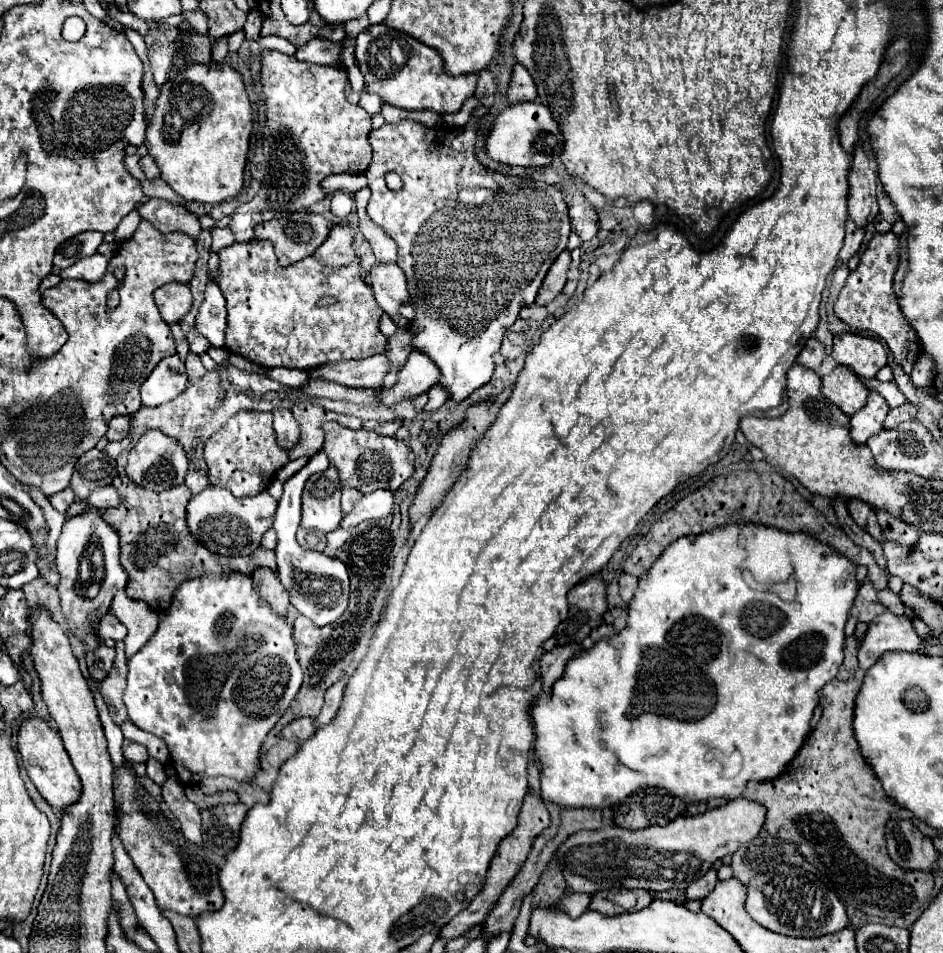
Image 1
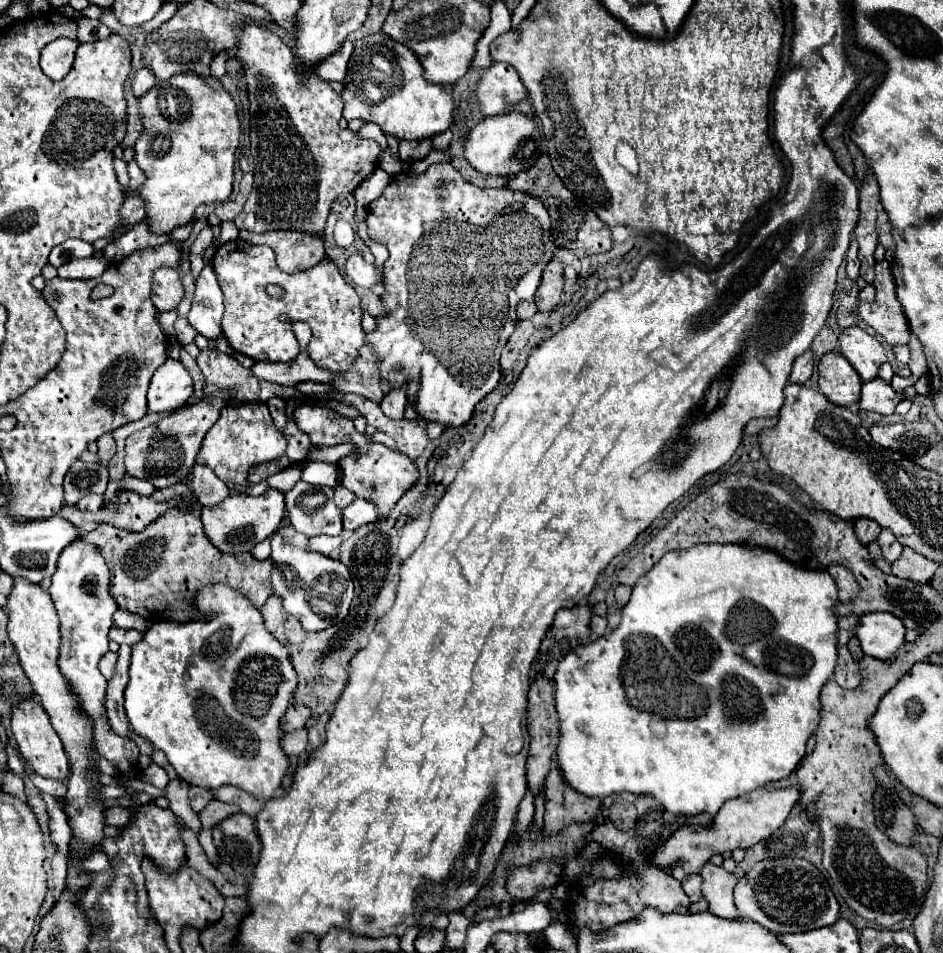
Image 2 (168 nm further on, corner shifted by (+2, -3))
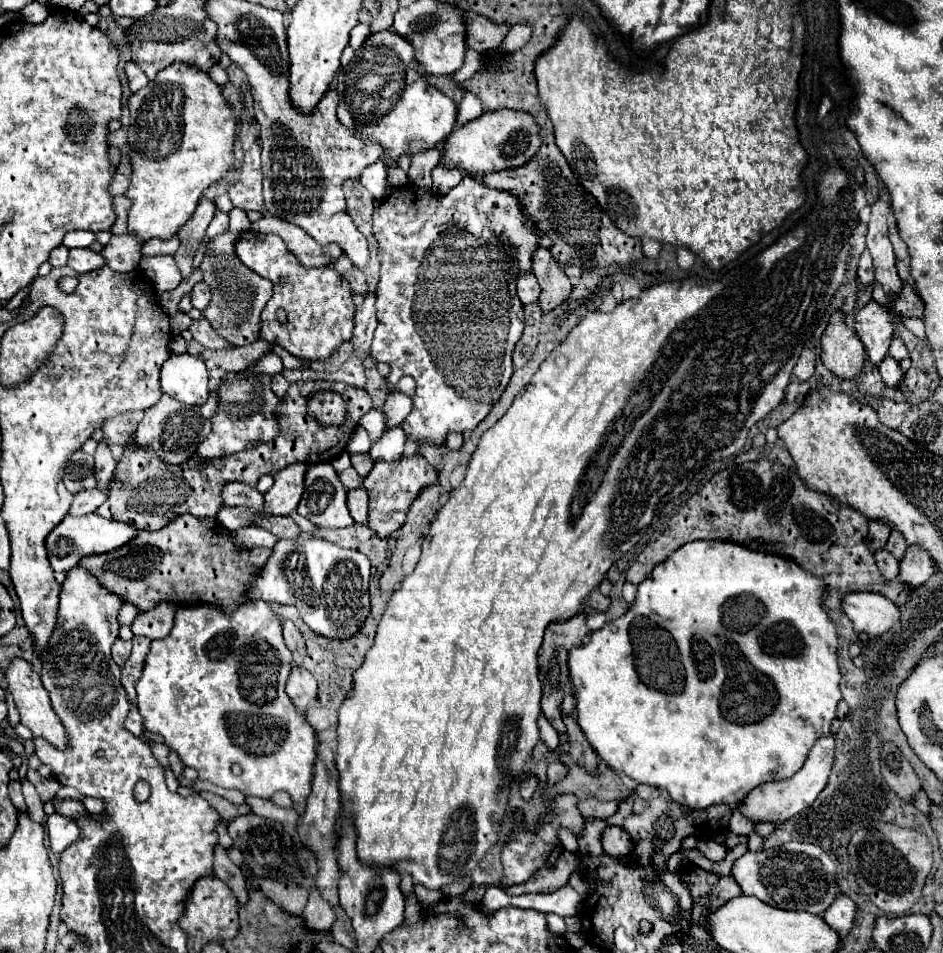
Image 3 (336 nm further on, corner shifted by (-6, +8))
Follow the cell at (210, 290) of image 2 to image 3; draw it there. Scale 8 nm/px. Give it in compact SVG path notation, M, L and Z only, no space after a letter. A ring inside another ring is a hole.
M198 282L198 284L194 286L194 290L192 290L192 306L194 306L196 310L204 310L204 308L210 304L210 300L212 300L210 288L208 288L204 282Z

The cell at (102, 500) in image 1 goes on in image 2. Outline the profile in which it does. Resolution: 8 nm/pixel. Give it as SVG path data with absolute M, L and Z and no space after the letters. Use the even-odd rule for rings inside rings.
M86 495L86 497L82 497L82 499L76 503L76 507L78 507L80 511L98 511L100 505L102 505L102 497L100 497L100 495Z

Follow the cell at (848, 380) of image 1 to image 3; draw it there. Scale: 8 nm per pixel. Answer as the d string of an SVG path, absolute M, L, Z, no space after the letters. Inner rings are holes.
M834 312L830 324L822 334L822 354L824 366L836 374L840 380L856 380L866 362L866 352L860 338L844 324L844 316Z

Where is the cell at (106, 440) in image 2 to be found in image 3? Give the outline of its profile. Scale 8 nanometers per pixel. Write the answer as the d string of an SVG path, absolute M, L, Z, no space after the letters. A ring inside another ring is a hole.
M102 440L98 442L98 448L96 448L96 454L94 454L94 460L96 460L96 476L98 476L98 488L100 490L106 490L110 480L112 480L112 474L116 470L116 462L110 454L110 448L108 444Z

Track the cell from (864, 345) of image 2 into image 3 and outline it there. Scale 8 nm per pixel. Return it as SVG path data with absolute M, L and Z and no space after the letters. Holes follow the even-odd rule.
M868 302L858 314L856 314L856 326L854 332L862 340L868 360L876 366L884 360L888 354L890 340L894 336L892 332L894 318L878 304L878 302Z

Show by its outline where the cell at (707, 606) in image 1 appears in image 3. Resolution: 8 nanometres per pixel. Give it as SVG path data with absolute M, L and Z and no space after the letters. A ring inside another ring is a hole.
M728 540L690 542L672 552L662 564L654 566L654 570L638 586L636 600L624 616L606 622L602 630L590 634L588 644L570 650L568 686L572 688L576 700L574 718L582 728L586 740L598 754L598 758L604 760L614 772L622 772L640 784L664 788L674 802L692 810L702 810L714 804L726 804L730 808L736 808L744 800L744 796L758 784L794 776L802 768L814 742L820 736L830 734L836 704L842 700L836 652L838 632L834 620L828 616L824 608L822 580L818 580L804 568L798 568L798 564L786 560L784 556L760 554L750 548L742 548L742 544L730 544Z

